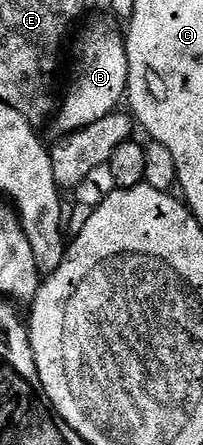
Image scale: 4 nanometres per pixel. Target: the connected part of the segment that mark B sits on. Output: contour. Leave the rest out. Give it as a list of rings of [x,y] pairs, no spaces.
[[[96,21],[80,37],[76,45],[76,74],[68,85],[68,90],[62,93],[54,118],[57,134],[67,135],[82,127],[90,127],[90,123],[98,123],[98,119],[106,119],[106,115],[117,112],[121,108],[128,92],[128,43],[123,32],[120,33],[112,25],[104,21]]]

